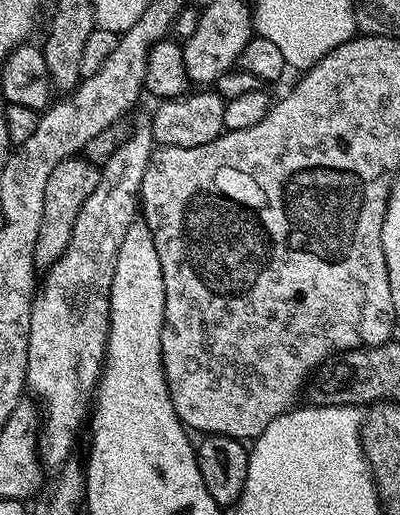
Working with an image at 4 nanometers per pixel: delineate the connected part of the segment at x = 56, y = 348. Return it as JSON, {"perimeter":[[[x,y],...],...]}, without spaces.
{"perimeter":[[[150,114],[137,116],[135,127],[133,123],[133,129],[128,130],[126,139],[101,164],[97,189],[85,201],[85,205],[81,205],[81,213],[77,213],[77,225],[73,225],[73,233],[69,237],[65,253],[61,253],[61,257],[46,268],[44,275],[47,276],[44,279],[42,276],[41,289],[35,292],[29,321],[27,391],[36,395],[34,398],[42,411],[39,460],[46,468],[57,469],[72,458],[71,451],[77,441],[79,429],[82,423],[84,426],[93,406],[95,388],[99,386],[107,349],[107,334],[111,331],[113,273],[119,250],[125,241],[125,233],[129,233],[129,225],[137,221],[137,212],[141,207],[138,193],[155,146],[155,139],[151,136]]]}

